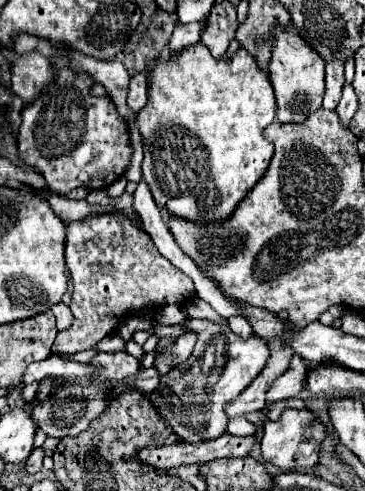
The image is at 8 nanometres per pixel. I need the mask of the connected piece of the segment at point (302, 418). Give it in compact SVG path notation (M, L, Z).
M285 408L277 422L271 422L271 420L265 422L265 436L261 440L261 452L263 452L263 458L271 462L273 466L279 466L281 470L297 472L297 470L305 470L317 464L321 444L327 436L329 436L327 426L321 424L311 410Z

